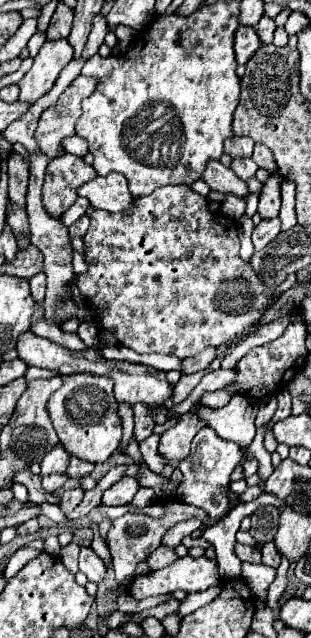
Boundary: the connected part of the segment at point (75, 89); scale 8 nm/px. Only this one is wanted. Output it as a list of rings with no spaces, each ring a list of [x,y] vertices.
[[[78,76],[72,86],[68,86],[56,108],[48,108],[38,122],[36,128],[36,140],[42,152],[46,152],[50,158],[58,156],[62,152],[60,144],[64,138],[74,134],[76,120],[80,118],[80,104],[84,98],[88,98],[94,88],[98,86],[98,80],[90,76]]]

